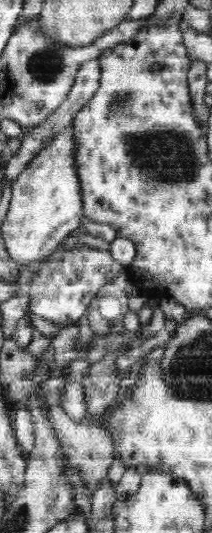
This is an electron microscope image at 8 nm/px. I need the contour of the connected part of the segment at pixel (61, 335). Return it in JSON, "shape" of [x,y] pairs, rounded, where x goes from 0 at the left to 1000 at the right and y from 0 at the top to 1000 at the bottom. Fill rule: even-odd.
{"shape":[[[358,604],[292,615],[241,634],[241,653],[255,660],[255,694],[241,704],[288,705],[292,694],[330,677],[392,674],[387,660],[358,657],[358,636],[377,632],[377,610]]]}

